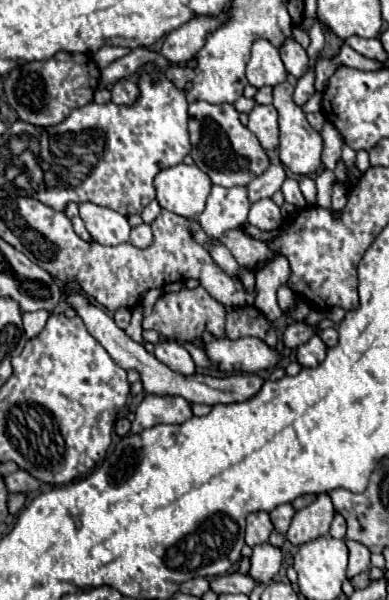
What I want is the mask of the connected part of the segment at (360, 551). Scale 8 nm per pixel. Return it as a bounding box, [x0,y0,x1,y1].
[346,539,370,579]

